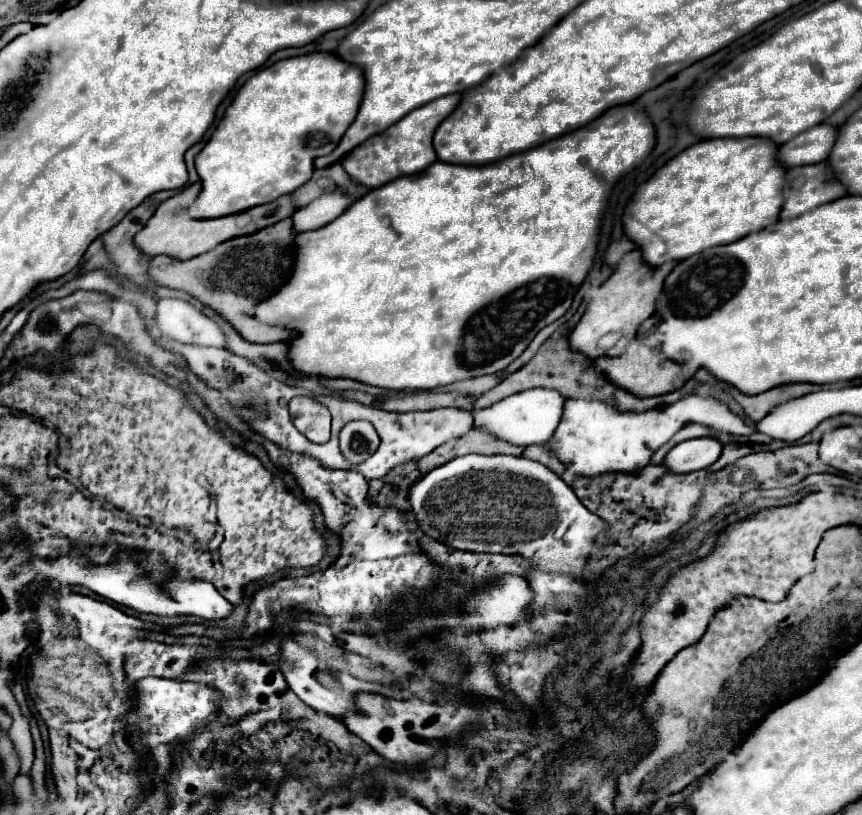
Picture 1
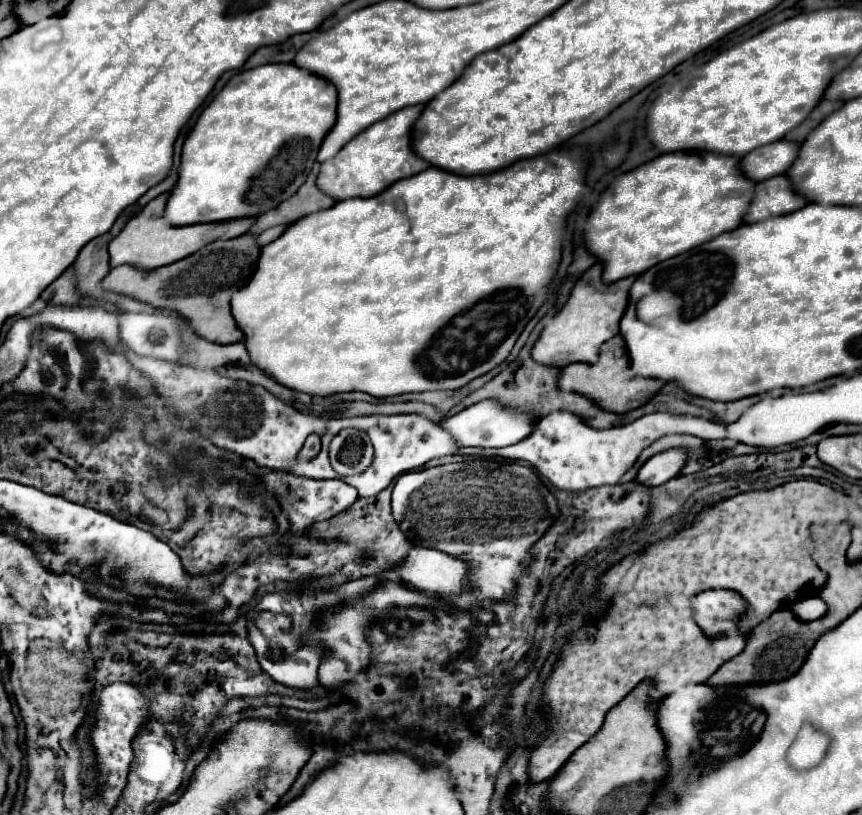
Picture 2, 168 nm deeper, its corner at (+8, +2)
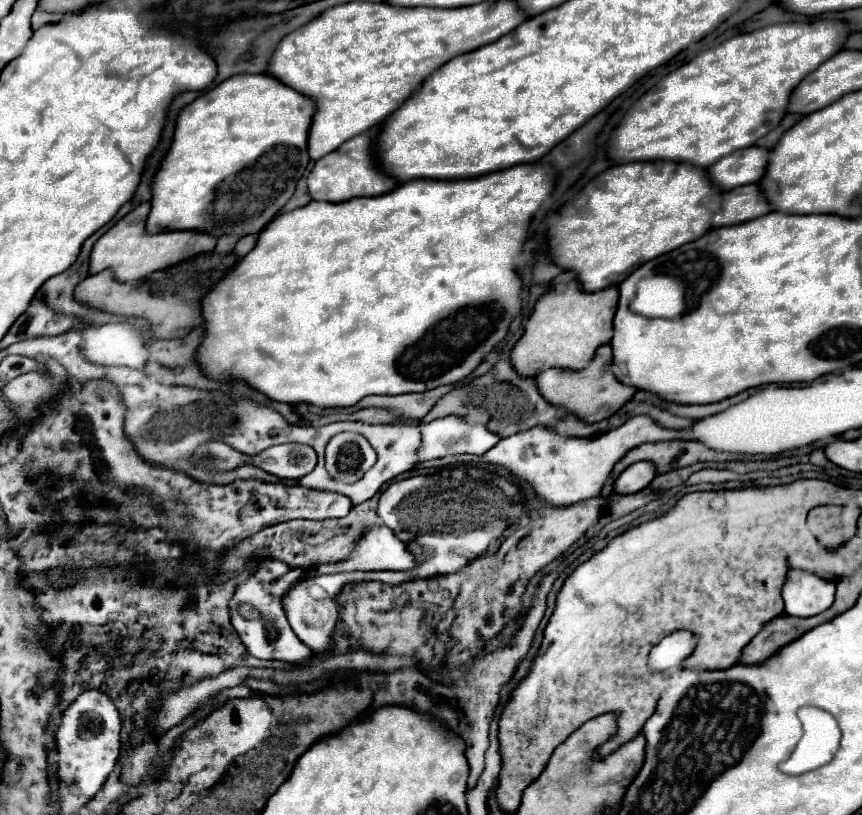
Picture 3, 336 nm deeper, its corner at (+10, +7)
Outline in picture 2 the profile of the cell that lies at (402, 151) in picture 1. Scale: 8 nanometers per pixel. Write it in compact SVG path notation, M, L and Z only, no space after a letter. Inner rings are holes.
M413 105L389 115L385 121L377 121L363 133L359 133L349 145L345 145L337 157L325 161L321 165L321 173L317 185L321 191L331 195L333 199L351 199L351 197L373 197L389 187L393 181L411 177L429 167L425 159L421 159L411 147L411 131L415 121L421 117L425 105Z

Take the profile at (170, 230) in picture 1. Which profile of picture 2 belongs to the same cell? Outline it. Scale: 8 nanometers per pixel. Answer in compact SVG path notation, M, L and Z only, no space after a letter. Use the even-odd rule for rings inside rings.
M163 193L155 197L151 203L143 207L139 215L135 215L125 229L109 243L109 255L111 255L111 265L135 265L141 269L157 269L163 265L169 265L173 261L179 261L197 249L205 247L207 243L213 243L217 239L233 239L243 233L247 233L257 217L241 217L241 219L229 219L229 221L217 221L217 223L201 223L201 225L185 225L185 227L175 227L165 219L165 205L167 205L169 193Z

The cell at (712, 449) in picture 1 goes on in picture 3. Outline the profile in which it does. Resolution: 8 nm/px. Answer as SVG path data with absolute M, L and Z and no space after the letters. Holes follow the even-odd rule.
M637 462L631 464L613 484L613 492L615 494L635 494L641 492L643 488L647 488L651 484L651 480L655 478L655 468L649 462Z

